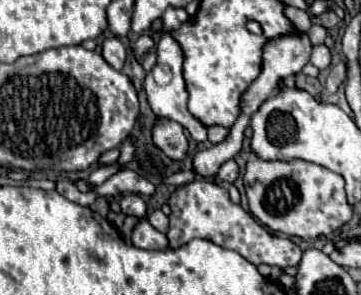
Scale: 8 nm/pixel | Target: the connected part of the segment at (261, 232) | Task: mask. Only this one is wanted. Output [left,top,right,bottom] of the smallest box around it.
[166,180,302,266]

